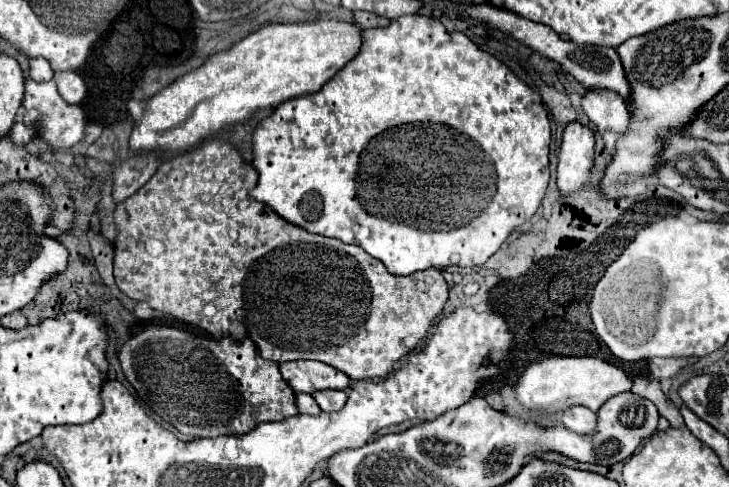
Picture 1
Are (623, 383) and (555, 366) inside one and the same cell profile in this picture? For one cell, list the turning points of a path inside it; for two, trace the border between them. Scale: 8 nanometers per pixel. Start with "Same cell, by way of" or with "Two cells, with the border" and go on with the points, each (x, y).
Same cell, by way of (601, 387)

